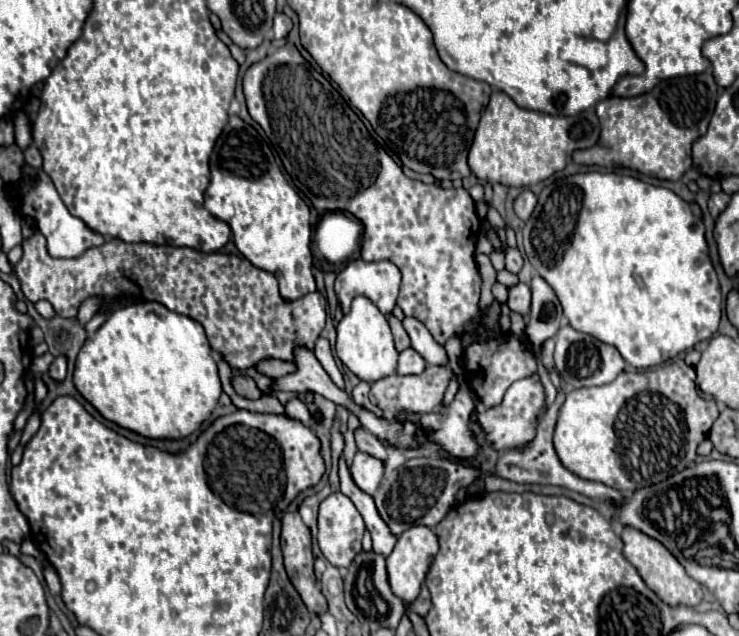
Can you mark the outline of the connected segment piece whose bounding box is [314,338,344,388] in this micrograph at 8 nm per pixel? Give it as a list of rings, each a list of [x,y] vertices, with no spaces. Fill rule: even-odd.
[[[318,338],[316,342],[316,350],[314,350],[318,362],[322,364],[322,368],[328,372],[328,376],[332,378],[332,382],[338,386],[338,388],[344,388],[344,380],[342,380],[342,374],[334,362],[334,356],[332,356],[332,350],[330,350],[330,344],[326,338]]]

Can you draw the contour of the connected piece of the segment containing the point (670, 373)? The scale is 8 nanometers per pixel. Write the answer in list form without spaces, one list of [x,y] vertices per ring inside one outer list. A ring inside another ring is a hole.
[[[676,358],[672,364],[656,370],[622,372],[610,384],[568,392],[554,432],[554,448],[560,462],[580,478],[612,486],[620,492],[634,492],[682,472],[694,462],[698,444],[708,438],[708,432],[720,414],[716,402],[704,400],[698,394],[694,380],[694,368],[682,358]]]

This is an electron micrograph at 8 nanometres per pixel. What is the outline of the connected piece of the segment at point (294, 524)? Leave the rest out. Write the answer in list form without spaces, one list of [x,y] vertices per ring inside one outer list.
[[[286,512],[282,516],[282,552],[288,578],[306,608],[314,614],[324,614],[328,604],[314,578],[314,556],[310,546],[310,528],[302,522],[298,512]]]

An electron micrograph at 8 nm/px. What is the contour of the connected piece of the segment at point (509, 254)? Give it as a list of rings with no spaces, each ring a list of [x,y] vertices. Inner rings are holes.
[[[508,248],[506,250],[506,270],[512,274],[518,274],[524,266],[524,260],[520,256],[520,252],[516,248]]]

